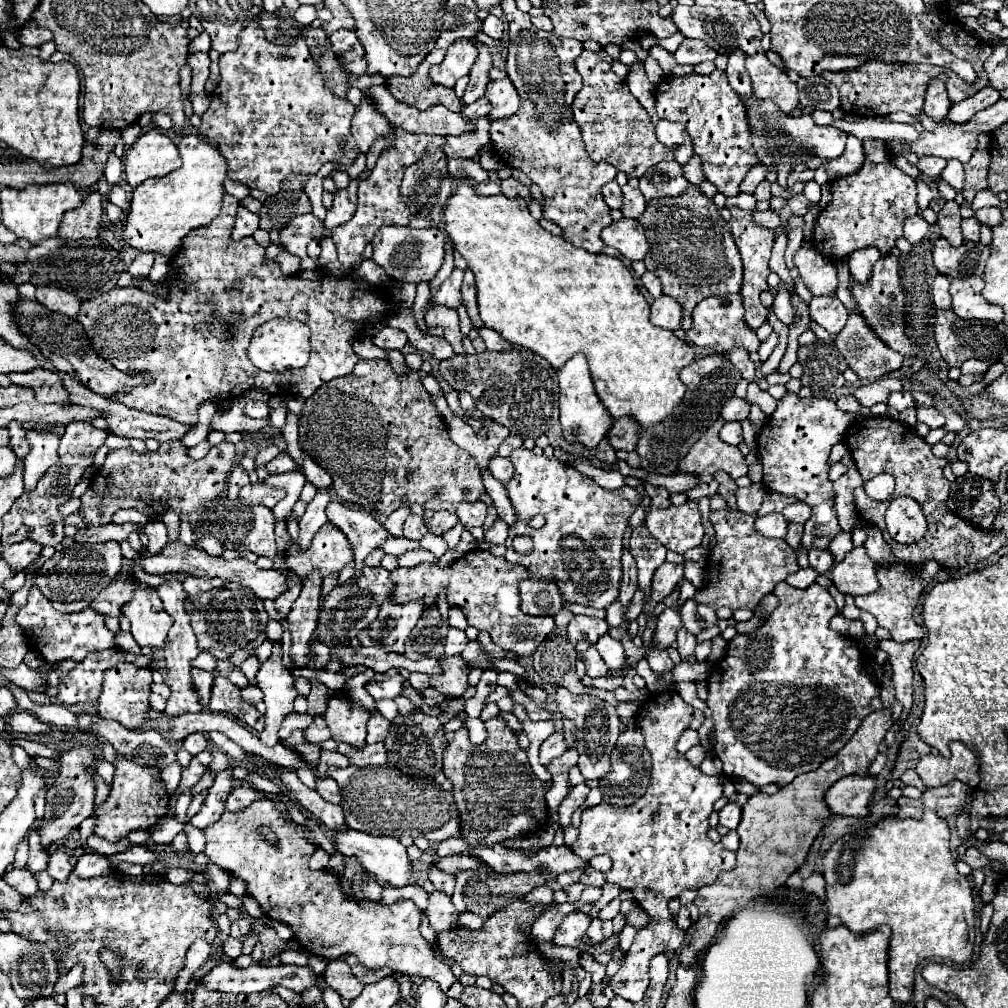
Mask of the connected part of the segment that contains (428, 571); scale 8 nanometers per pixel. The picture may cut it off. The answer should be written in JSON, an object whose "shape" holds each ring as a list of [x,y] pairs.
{"shape":[[[473,550],[467,552],[465,556],[461,556],[457,562],[453,562],[447,570],[441,570],[437,564],[417,564],[413,568],[395,568],[391,572],[393,582],[395,582],[395,592],[393,592],[393,600],[399,604],[405,604],[409,600],[417,600],[417,598],[425,598],[427,606],[435,606],[437,602],[437,594],[441,592],[441,588],[447,588],[447,602],[449,606],[459,606],[463,608],[467,622],[471,626],[475,626],[477,630],[487,630],[491,634],[491,640],[501,646],[503,650],[515,652],[517,656],[529,656],[535,652],[535,648],[549,636],[555,632],[555,620],[553,616],[527,616],[521,612],[519,608],[519,596],[517,596],[517,584],[523,578],[529,578],[529,570],[519,566],[519,564],[509,564],[503,556],[493,556],[487,550]]]}

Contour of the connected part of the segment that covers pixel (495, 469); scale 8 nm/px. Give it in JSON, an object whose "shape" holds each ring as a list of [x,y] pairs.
{"shape":[[[495,456],[489,464],[489,470],[491,474],[501,482],[501,484],[507,484],[511,478],[513,478],[513,464],[507,460],[507,458],[501,458],[501,456]]]}

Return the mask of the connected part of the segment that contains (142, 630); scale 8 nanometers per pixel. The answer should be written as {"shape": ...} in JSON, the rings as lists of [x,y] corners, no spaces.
{"shape":[[[139,588],[125,604],[123,614],[129,618],[131,634],[139,646],[151,646],[155,650],[165,646],[173,618],[165,612],[163,602],[155,590]]]}

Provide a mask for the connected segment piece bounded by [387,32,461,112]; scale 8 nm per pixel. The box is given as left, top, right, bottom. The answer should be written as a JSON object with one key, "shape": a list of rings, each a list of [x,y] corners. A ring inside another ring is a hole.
{"shape":[[[443,32],[437,39],[435,48],[424,58],[419,68],[411,76],[393,76],[387,80],[389,92],[415,108],[429,108],[433,104],[443,104],[453,112],[461,110],[461,100],[455,96],[451,88],[437,86],[429,78],[429,70],[433,65],[443,61],[449,47],[449,32]]]}

